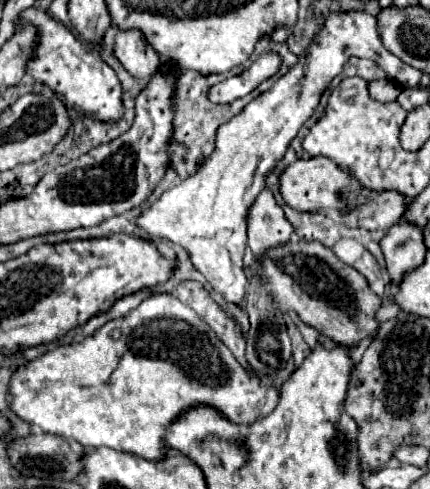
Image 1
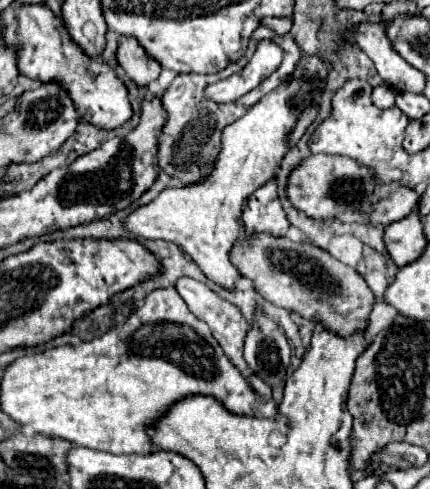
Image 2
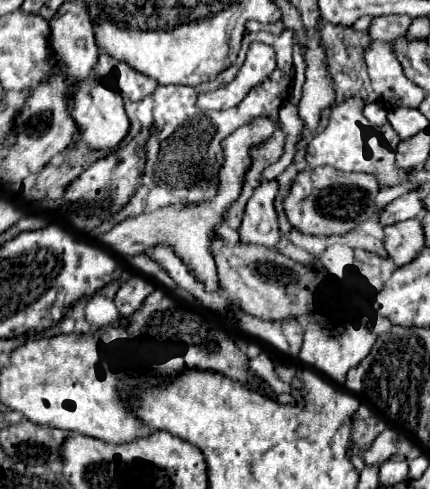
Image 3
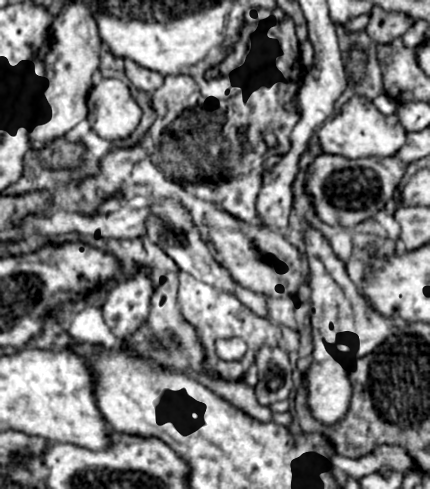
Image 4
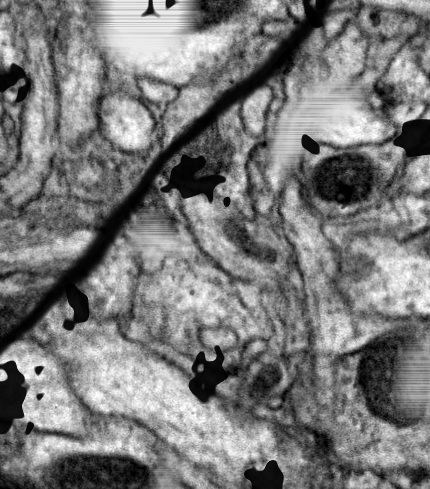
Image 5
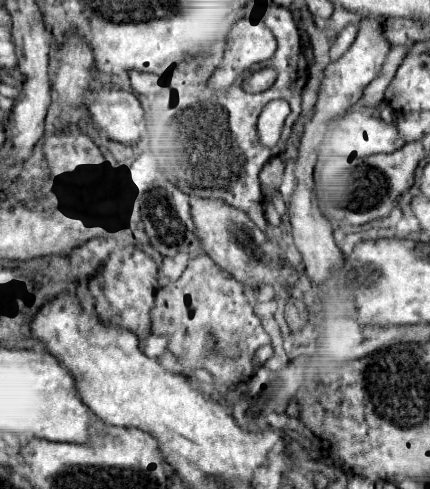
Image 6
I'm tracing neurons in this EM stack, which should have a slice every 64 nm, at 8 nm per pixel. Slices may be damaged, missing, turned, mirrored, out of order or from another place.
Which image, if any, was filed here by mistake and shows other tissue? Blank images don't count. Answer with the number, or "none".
none

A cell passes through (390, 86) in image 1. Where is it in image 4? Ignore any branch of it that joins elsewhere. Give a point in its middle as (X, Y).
(384, 104)

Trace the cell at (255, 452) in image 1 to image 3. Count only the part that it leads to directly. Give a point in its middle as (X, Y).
(284, 468)

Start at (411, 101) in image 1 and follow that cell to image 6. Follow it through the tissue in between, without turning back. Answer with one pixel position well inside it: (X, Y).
(415, 127)

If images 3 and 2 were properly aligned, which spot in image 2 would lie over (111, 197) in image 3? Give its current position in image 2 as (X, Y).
(121, 182)

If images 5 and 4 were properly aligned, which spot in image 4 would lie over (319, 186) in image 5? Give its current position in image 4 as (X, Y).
(330, 196)

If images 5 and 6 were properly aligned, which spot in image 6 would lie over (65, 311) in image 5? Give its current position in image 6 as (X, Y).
(79, 324)

